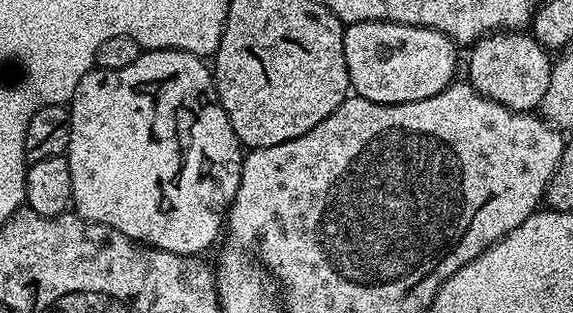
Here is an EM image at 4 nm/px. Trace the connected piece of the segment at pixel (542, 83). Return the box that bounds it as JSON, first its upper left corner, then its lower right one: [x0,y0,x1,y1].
[468,31,552,113]

